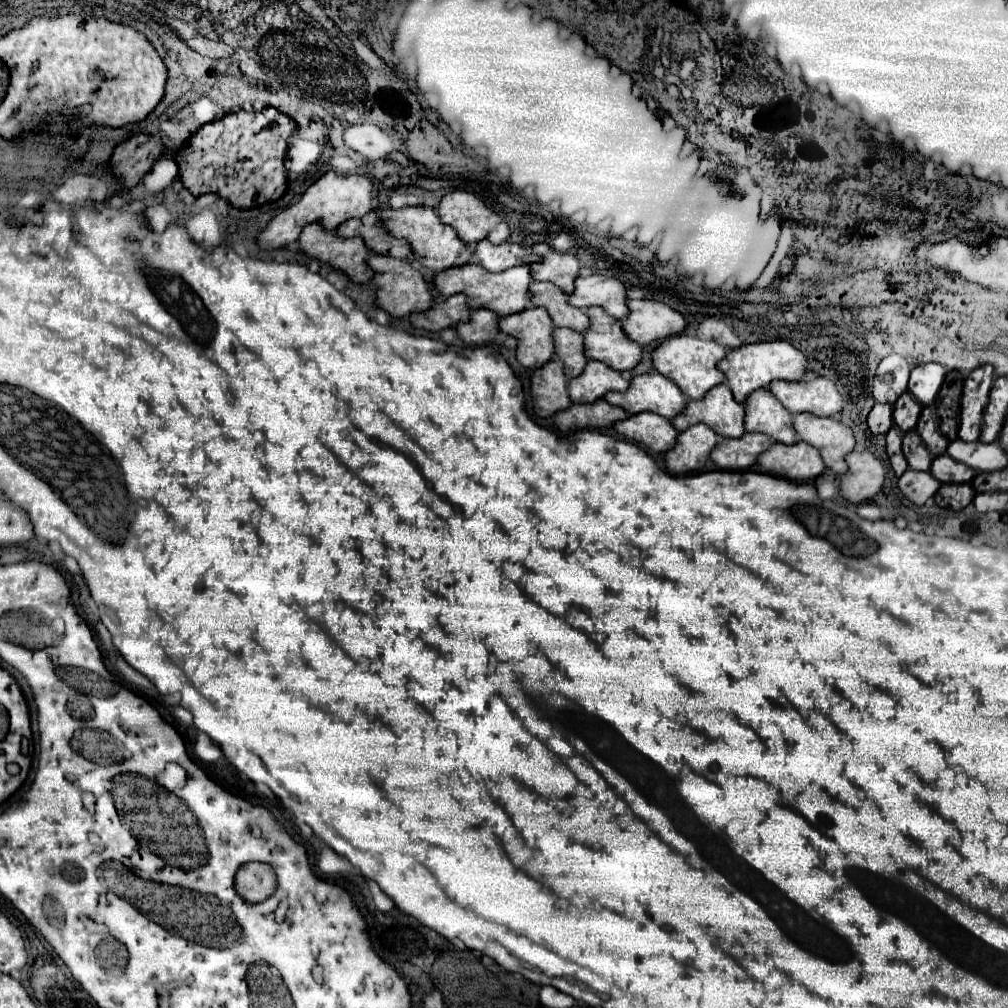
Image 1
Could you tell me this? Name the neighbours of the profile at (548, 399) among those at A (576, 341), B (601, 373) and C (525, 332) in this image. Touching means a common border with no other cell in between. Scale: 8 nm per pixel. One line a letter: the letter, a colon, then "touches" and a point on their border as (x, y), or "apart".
A: touches (563, 366)
B: touches (568, 393)
C: touches (544, 363)

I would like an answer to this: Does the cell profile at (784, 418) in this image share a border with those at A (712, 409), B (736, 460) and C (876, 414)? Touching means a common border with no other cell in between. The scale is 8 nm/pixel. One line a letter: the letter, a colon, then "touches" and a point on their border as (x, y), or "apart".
A: touches (743, 417)
B: touches (761, 432)
C: apart

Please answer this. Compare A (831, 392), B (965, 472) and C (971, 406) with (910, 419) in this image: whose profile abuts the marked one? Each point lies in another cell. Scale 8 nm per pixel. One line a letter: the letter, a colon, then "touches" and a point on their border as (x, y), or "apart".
A: apart
B: apart
C: apart

